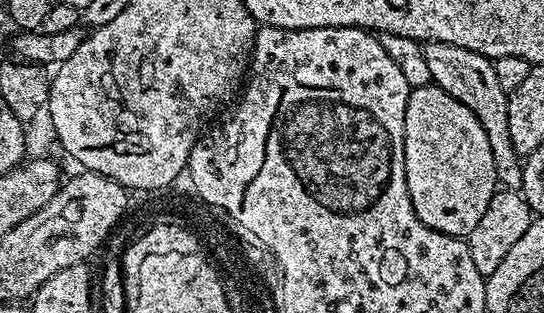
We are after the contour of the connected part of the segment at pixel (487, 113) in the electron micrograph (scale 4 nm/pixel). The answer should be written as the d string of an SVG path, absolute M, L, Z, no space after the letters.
M434 40L424 45L423 51L430 81L447 94L451 94L451 98L463 102L463 106L467 106L467 110L471 110L471 114L479 118L479 126L483 126L483 134L487 134L487 142L491 142L491 154L495 158L498 181L506 189L520 189L521 160L515 146L511 146L511 130L507 130L509 97L495 78L493 60L475 50L463 50L463 46L451 46L447 42Z

